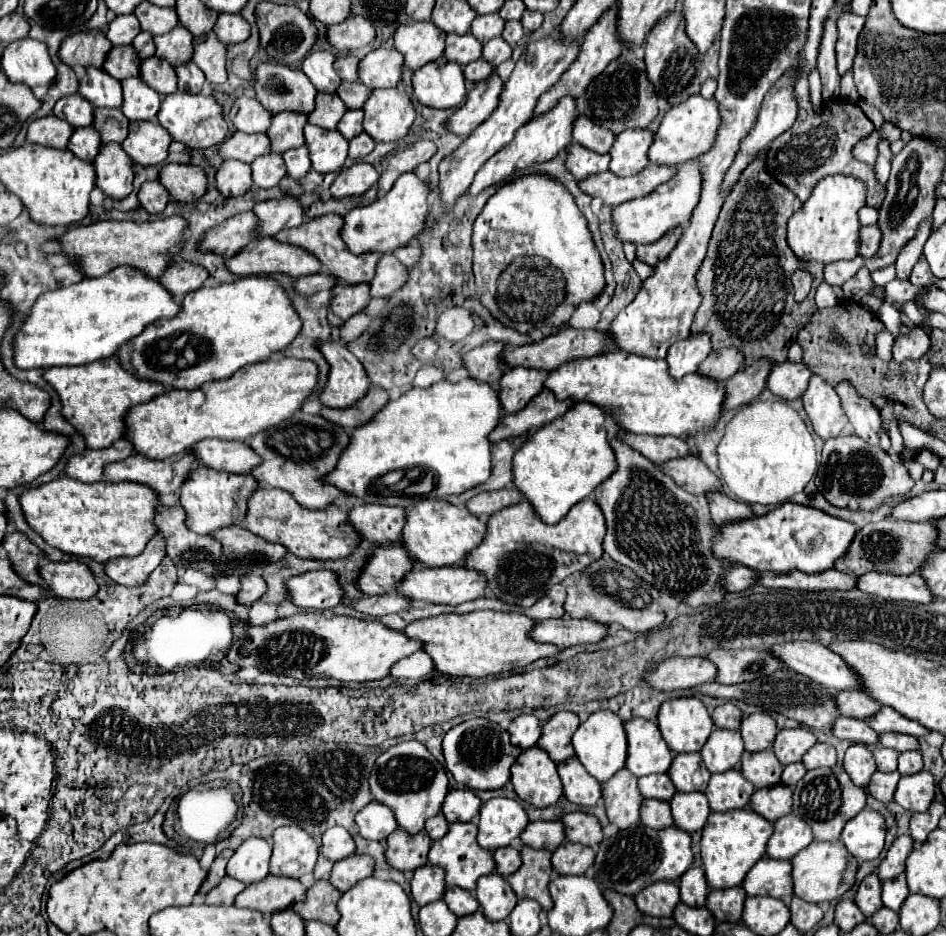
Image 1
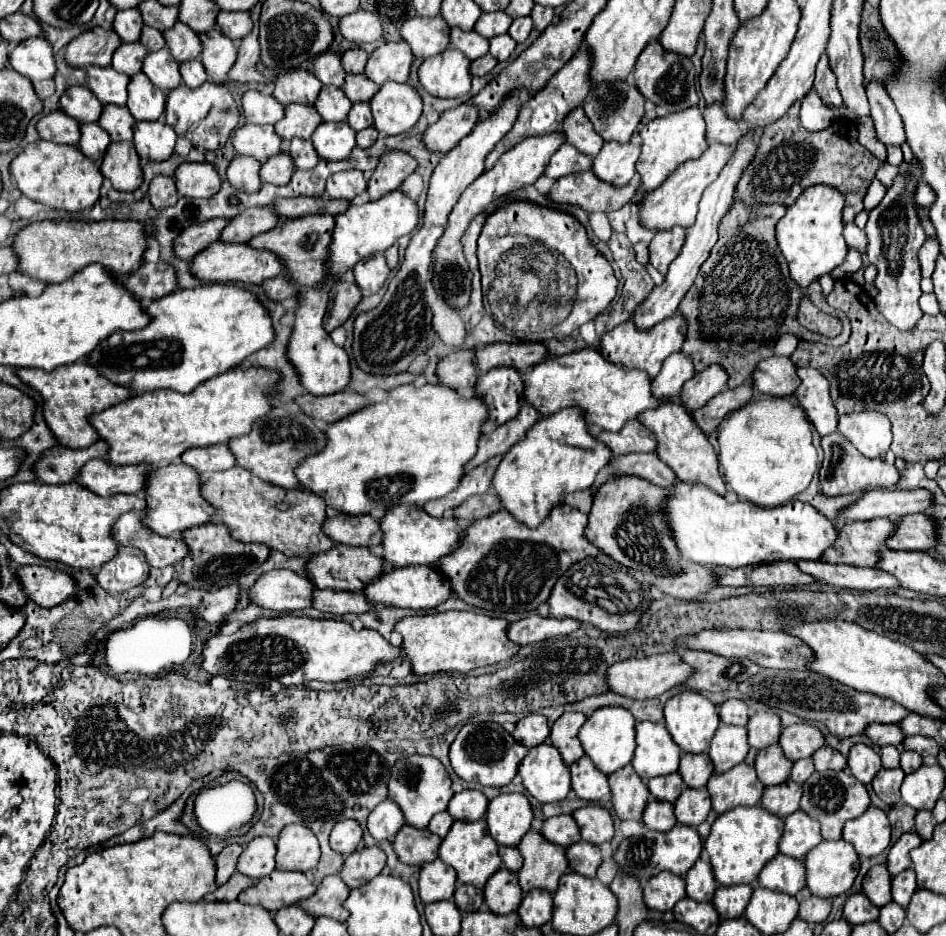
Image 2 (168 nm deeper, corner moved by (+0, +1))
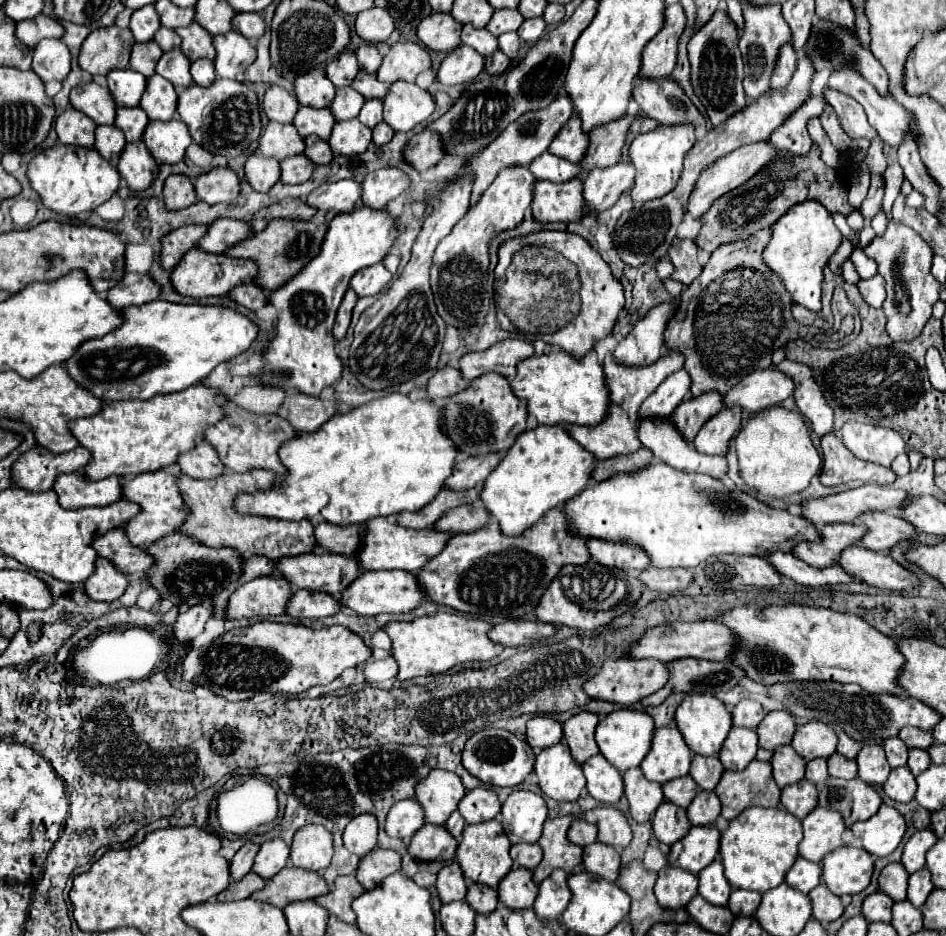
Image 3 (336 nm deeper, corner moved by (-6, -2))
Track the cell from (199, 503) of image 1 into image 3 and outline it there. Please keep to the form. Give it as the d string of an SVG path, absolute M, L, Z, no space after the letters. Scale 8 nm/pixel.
M157 470L157 472L145 472L141 476L133 476L129 480L125 478L123 498L137 502L141 506L141 512L125 524L125 530L127 530L131 544L137 544L141 548L149 548L149 544L153 544L159 538L173 534L181 528L189 508L185 508L181 490L177 488L177 476L179 474L171 474L167 470Z

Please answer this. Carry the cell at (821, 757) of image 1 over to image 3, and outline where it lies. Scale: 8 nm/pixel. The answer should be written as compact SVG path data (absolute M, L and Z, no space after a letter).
M835 752L833 756L829 756L827 764L829 764L829 776L843 778L843 780L849 780L849 778L857 776L857 762L845 758L839 752Z

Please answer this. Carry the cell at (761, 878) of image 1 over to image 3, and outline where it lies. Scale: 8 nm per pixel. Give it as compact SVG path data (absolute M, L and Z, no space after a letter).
M801 856L797 858L797 864L793 864L793 868L789 870L789 876L785 878L785 884L803 894L809 894L819 882L821 882L821 866Z

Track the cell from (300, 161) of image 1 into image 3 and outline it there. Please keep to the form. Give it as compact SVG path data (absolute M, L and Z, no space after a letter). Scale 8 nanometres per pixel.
M317 136L305 138L305 156L309 156L309 160L313 160L315 166L329 164L333 160L333 152L331 152L329 144Z

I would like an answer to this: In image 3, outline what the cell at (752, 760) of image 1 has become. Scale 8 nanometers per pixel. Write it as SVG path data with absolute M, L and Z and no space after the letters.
M781 746L775 750L771 758L773 766L773 778L779 788L785 788L787 784L795 784L803 778L805 772L805 760L791 748L791 746Z

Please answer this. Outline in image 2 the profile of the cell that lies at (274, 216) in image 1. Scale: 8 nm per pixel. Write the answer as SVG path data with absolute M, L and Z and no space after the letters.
M255 207L245 209L243 213L231 217L223 233L219 235L219 241L223 243L247 243L251 237L273 229L277 225L277 219L269 207Z

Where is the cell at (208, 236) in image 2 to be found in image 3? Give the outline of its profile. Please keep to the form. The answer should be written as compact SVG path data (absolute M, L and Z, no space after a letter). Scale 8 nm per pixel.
M197 224L197 226L183 226L177 228L173 232L169 232L167 236L163 236L163 250L161 250L161 264L165 270L173 270L181 256L185 256L185 252L189 252L191 248L197 246L197 240L201 240L201 236L205 236L207 232L207 224Z

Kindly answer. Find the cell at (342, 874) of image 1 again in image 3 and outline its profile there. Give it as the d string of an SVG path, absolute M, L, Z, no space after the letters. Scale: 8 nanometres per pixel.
M375 848L367 856L359 860L357 866L357 880L367 890L373 890L379 886L389 874L397 872L401 868L401 856L395 850L383 850Z

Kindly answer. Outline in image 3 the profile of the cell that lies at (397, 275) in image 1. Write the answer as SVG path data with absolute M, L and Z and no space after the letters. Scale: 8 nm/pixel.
M373 264L369 268L359 270L353 276L351 288L357 292L357 296L375 296L385 288L385 284L391 278L393 278L393 274L389 274L389 270L383 264Z

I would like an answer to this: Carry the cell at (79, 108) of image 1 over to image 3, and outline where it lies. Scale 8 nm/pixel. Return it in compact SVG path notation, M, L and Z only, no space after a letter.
M95 82L89 84L81 84L77 88L71 90L71 106L83 114L87 114L95 124L113 124L115 120L115 100L111 96L111 92L105 86L97 86Z

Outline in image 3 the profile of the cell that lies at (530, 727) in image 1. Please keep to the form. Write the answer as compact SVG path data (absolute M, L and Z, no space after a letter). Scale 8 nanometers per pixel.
M535 716L527 722L527 744L531 748L545 748L561 742L563 728L557 720L547 716Z

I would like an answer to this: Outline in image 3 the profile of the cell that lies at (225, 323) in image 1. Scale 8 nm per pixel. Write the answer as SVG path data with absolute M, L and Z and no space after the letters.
M155 300L149 304L125 308L121 314L125 318L121 328L105 334L103 338L87 340L65 362L67 372L101 400L133 400L133 398L149 400L151 396L157 394L183 392L185 388L197 384L199 380L205 380L215 366L249 350L259 336L259 326L251 318L247 318L239 310L225 306L173 304L165 300Z

